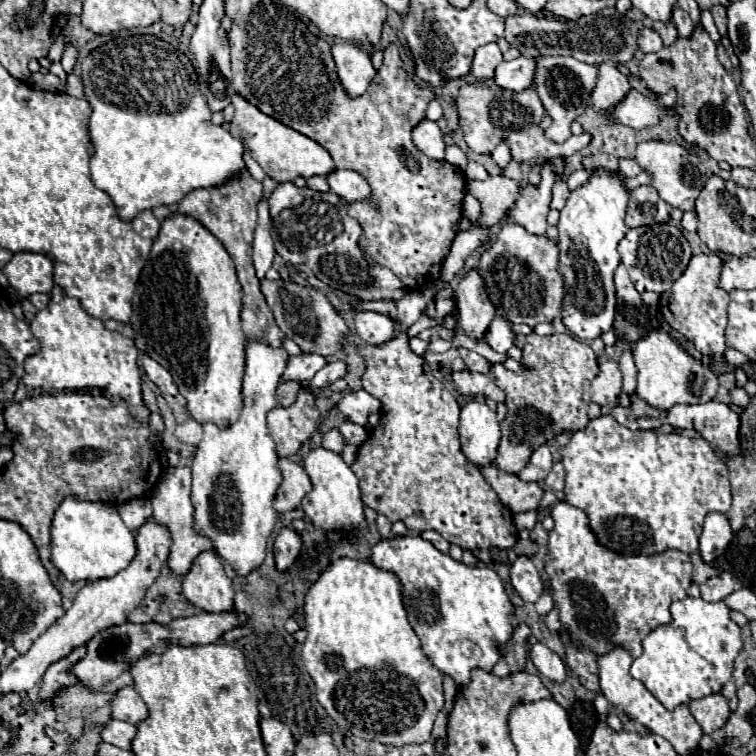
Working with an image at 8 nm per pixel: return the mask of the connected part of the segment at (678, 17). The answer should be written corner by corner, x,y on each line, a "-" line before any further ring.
674,6
674,10
672,10
672,20
674,20
680,36
690,36
690,34
692,34
694,22
690,20
690,16
688,16
680,6

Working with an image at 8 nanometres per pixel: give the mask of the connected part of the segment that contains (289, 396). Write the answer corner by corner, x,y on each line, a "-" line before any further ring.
286,380
278,386
278,406
290,406
292,402
296,402
298,392
302,390
298,380

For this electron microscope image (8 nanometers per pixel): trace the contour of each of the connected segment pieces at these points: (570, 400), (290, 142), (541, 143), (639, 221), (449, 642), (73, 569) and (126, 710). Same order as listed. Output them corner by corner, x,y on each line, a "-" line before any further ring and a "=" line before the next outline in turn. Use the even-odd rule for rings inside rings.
528,334
522,352
522,364
530,370
516,374
506,370
502,364
496,364
488,374
506,394
508,414
500,422
502,438
494,462
496,468
506,474
520,474
532,450
538,444
544,444
546,438
554,438
554,430
560,434
562,430
582,430
588,424
590,418
586,412
591,382
599,372
598,360
592,348
570,334
=
238,94
232,96
232,104
236,108
236,114
230,122
230,134
240,138
250,148
252,158
262,166
266,176
270,176
272,180
292,182
298,176
302,176
302,178
310,178
316,174
328,176
332,170
336,170
332,156
318,142
314,142
308,136
304,136
304,134
276,122
274,118
262,114
256,106
246,102
=
466,84
458,92
456,106
458,106
460,130
464,132
464,140
470,146
470,150
474,150
476,154
492,154
496,144
508,142
512,160
526,166
534,164
544,166
544,162
552,158
572,156
576,150
584,148
590,142
588,134
580,134
580,138
570,138
564,144
544,138
540,122
546,116
546,110
534,88
522,92
504,92
502,88
492,88
486,84
=
638,186
630,192
630,202
626,210
626,226
648,226
654,222
666,222
670,218
670,206
658,196
652,186
=
406,534
406,536
380,540
372,548
370,562
382,570
394,572
400,578
408,620
422,642
424,654
440,672
452,676
456,686
464,686
468,684
470,672
474,668
482,668
486,672
492,670
492,666
500,658
500,644
512,636
512,624
510,624
512,604
508,600
502,580
498,578
494,570
466,566
462,562
456,562
448,554
442,554
440,550
436,550
428,540
420,538
418,534
=
64,498
52,520
52,564
70,580
100,580
128,568
136,556
134,534
122,522
118,508
108,502
=
122,686
120,690
116,690
110,706
112,706
112,718
130,724
138,724
148,716
148,708
144,700
132,686

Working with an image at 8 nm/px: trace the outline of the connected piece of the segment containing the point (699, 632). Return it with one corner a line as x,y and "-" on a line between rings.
686,598
686,600
674,602
670,606
670,612
672,612
672,622
658,626
642,640
644,652
630,666
630,674
636,680
640,680
668,710
680,704
688,704
696,698
704,698
704,696
720,692
722,686
732,678
734,658
744,648
740,626
730,618
730,608
722,600
706,602
702,598

